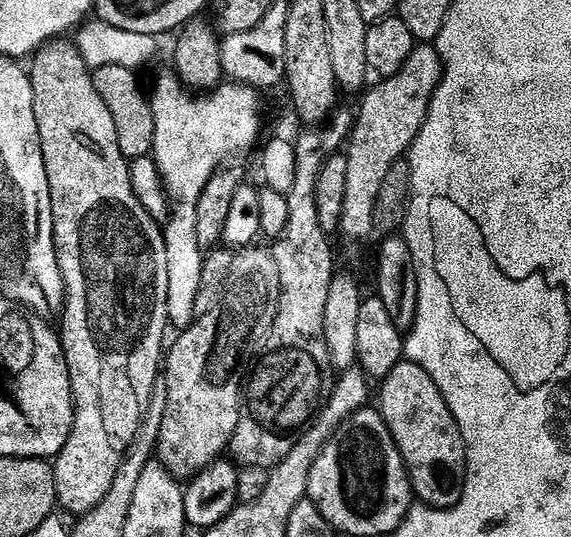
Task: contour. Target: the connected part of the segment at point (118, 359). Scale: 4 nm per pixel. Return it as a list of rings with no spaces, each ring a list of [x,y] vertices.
[[[70,39],[48,41],[33,54],[30,63],[28,72],[32,83],[32,95],[34,96],[36,127],[40,131],[40,143],[44,151],[44,167],[48,175],[48,187],[52,199],[56,259],[60,267],[62,282],[66,288],[66,300],[60,313],[60,318],[62,317],[62,329],[60,328],[61,352],[66,353],[64,367],[70,372],[70,386],[74,392],[74,426],[68,435],[68,443],[64,443],[64,447],[59,451],[56,460],[53,462],[54,478],[56,479],[56,495],[58,496],[59,506],[63,510],[66,508],[70,513],[76,513],[75,515],[83,515],[92,511],[107,495],[116,476],[116,471],[119,471],[120,465],[133,443],[137,428],[141,426],[144,399],[150,395],[155,382],[160,379],[160,370],[164,365],[162,340],[166,337],[166,329],[168,330],[170,319],[168,315],[168,251],[166,250],[166,235],[163,226],[142,206],[140,199],[136,199],[136,195],[132,191],[130,162],[120,151],[120,143],[116,139],[116,123],[112,123],[112,114],[108,111],[108,106],[104,104],[104,99],[100,99],[100,95],[94,86],[92,69],[86,65],[75,42]]]

